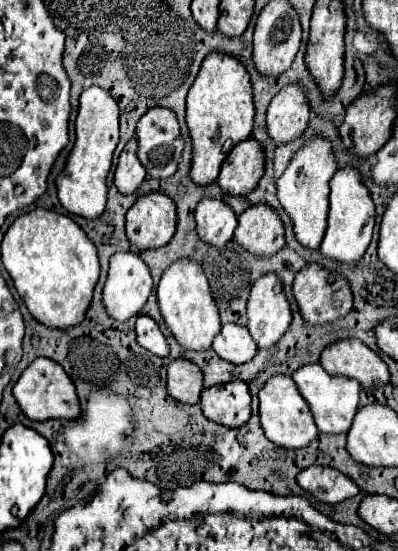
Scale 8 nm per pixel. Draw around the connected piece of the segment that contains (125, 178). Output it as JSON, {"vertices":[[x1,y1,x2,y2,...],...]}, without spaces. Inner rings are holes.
{"vertices":[[133,136,125,144,125,148,119,156,119,164,117,164,117,170,115,170,115,184,117,184,119,192,131,194,139,188,145,174,147,172,145,172,145,168,141,166,141,162,137,158,137,136]]}

